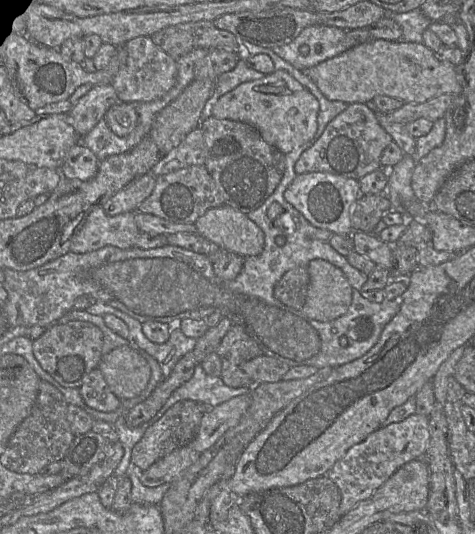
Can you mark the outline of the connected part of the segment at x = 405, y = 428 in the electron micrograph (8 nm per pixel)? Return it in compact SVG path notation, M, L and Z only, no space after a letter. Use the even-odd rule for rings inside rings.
M414 413L401 422L381 426L362 442L352 446L326 473L338 486L342 496L340 516L369 498L404 464L422 458L429 439L429 416Z

